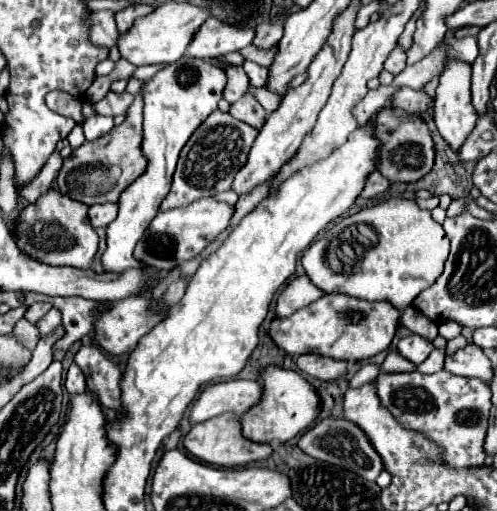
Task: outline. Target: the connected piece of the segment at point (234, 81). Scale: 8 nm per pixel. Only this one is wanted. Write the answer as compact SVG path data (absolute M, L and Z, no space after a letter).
M227 67L227 87L223 91L223 97L229 101L229 103L235 103L237 99L241 99L247 91L249 91L249 77L247 73L243 71L243 67Z

